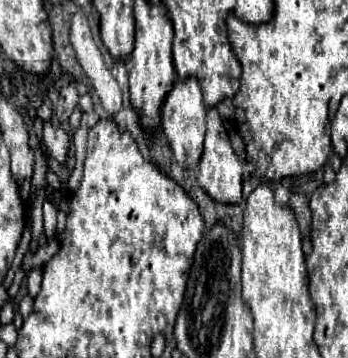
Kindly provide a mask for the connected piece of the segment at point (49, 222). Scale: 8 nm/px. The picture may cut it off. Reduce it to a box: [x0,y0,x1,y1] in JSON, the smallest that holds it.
[44,201,56,239]

